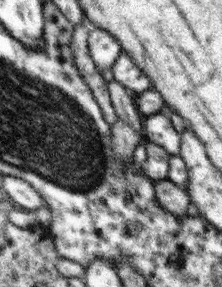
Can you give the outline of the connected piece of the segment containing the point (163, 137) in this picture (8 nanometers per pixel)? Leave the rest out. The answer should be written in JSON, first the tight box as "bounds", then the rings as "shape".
{"bounds":[144,114,181,156],"shape":[[[163,114],[148,115],[144,123],[146,137],[165,149],[171,156],[178,156],[181,148],[181,134],[176,131],[170,119]]]}

